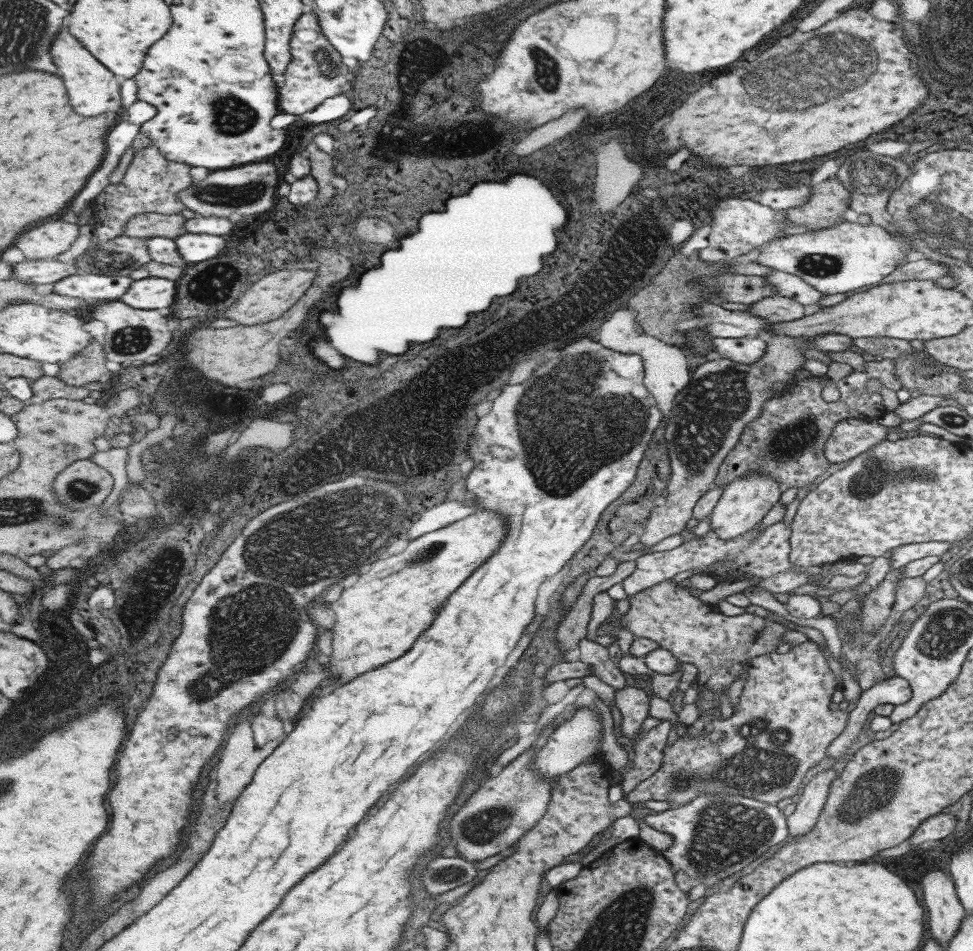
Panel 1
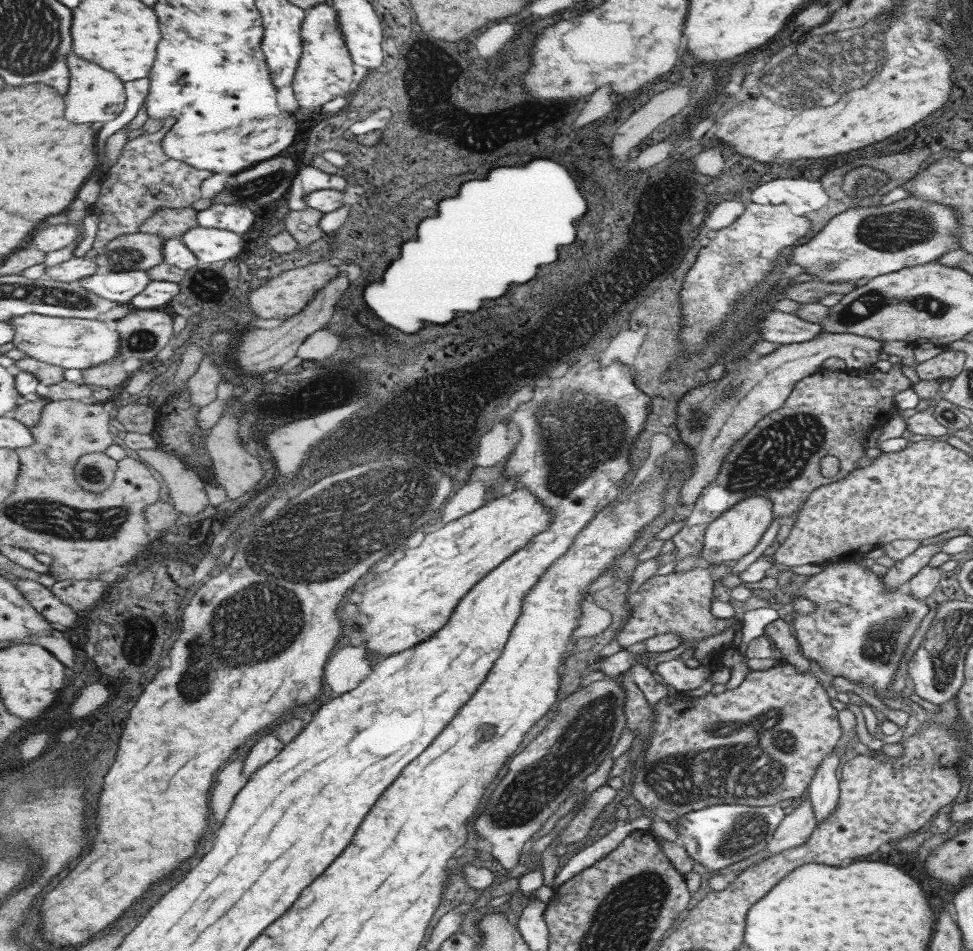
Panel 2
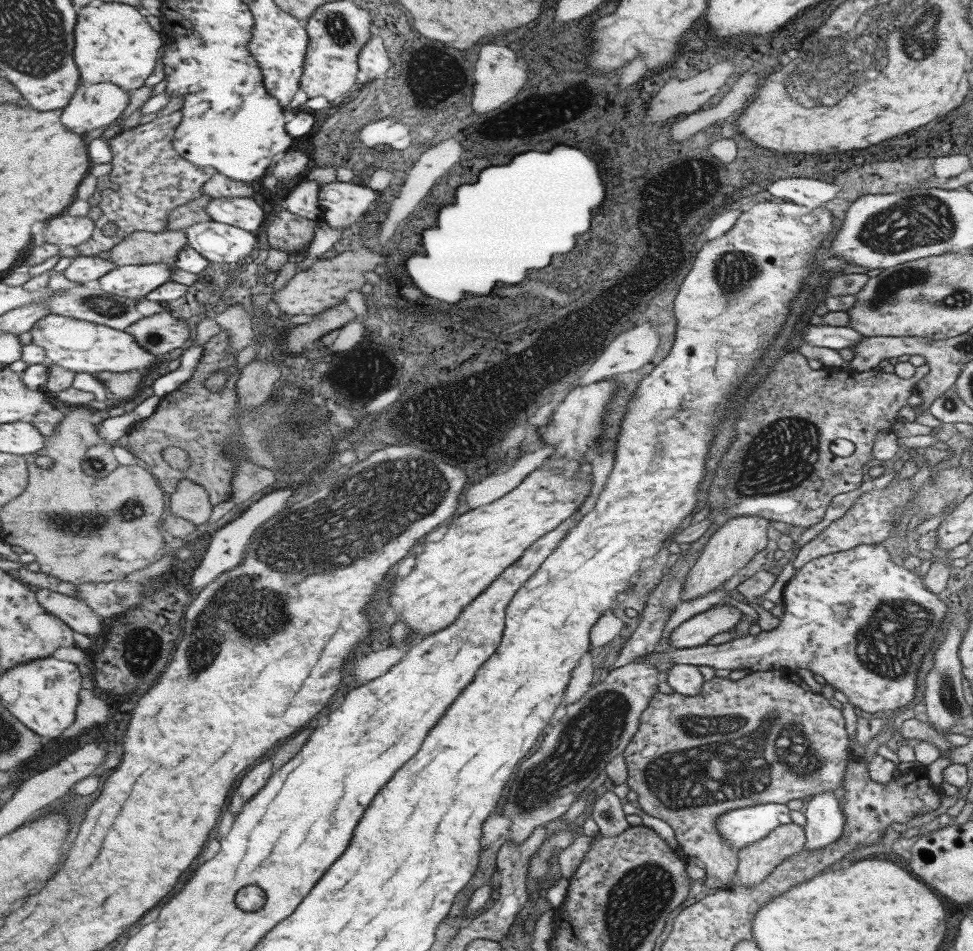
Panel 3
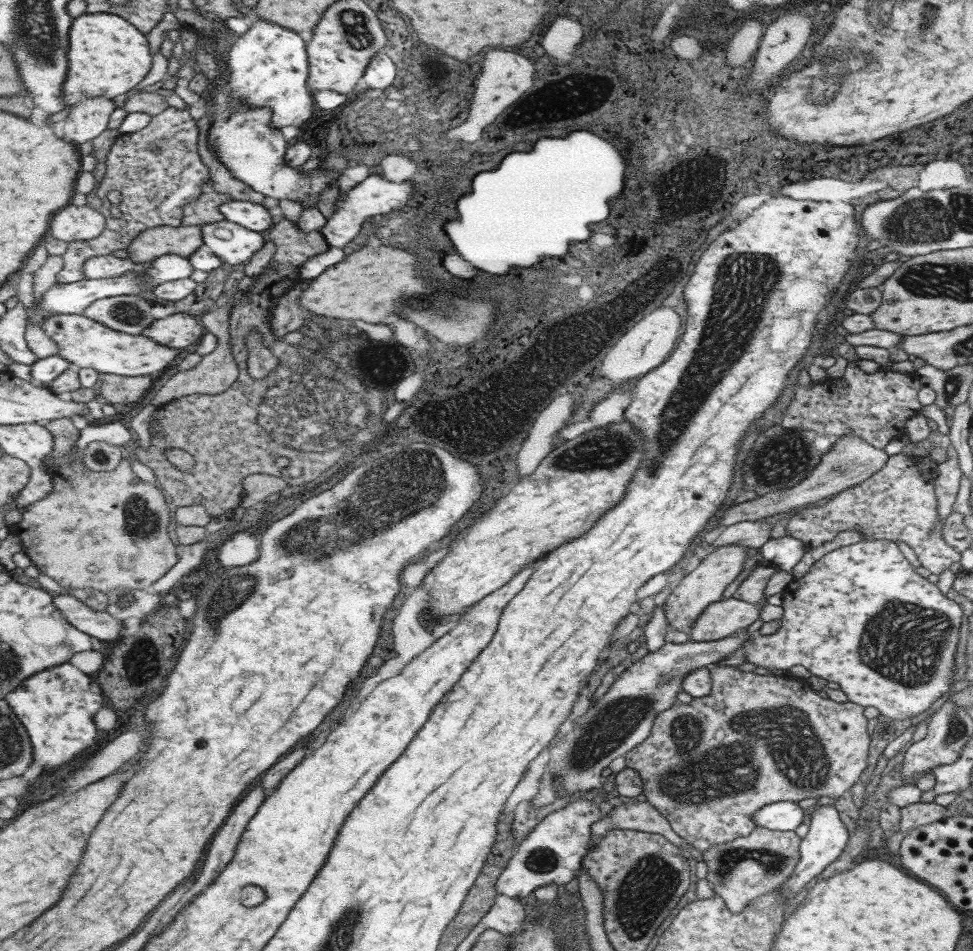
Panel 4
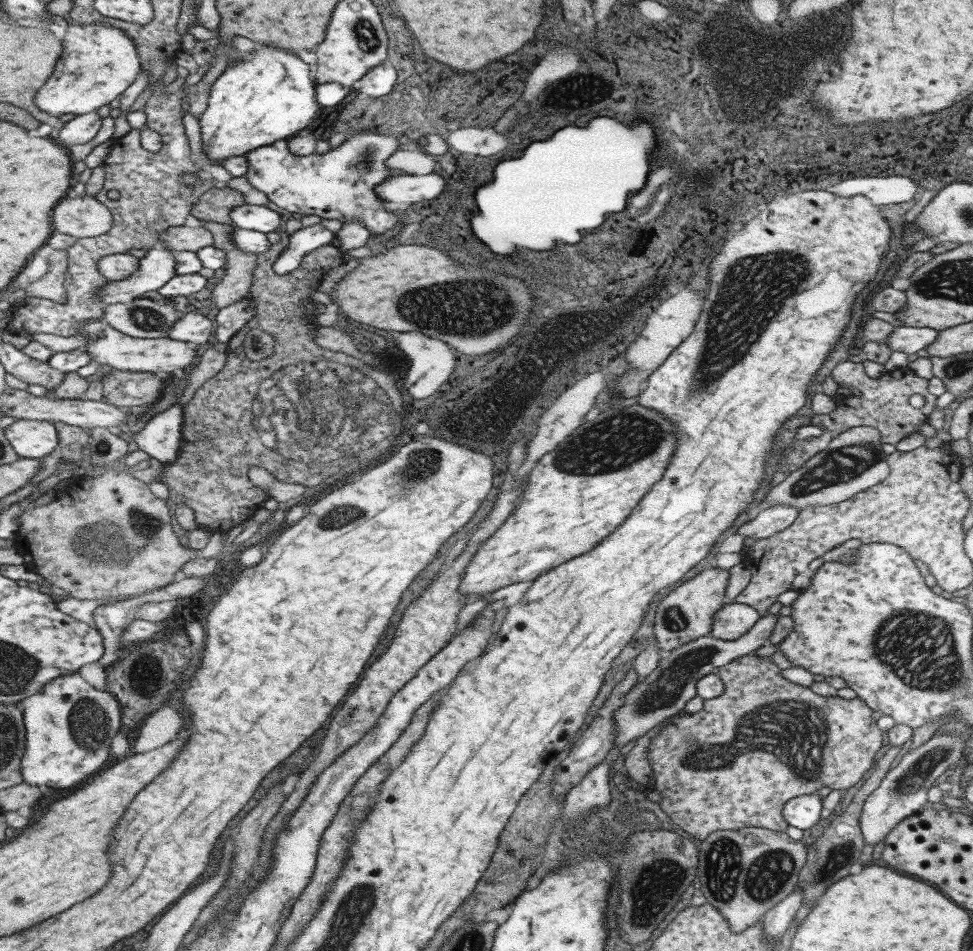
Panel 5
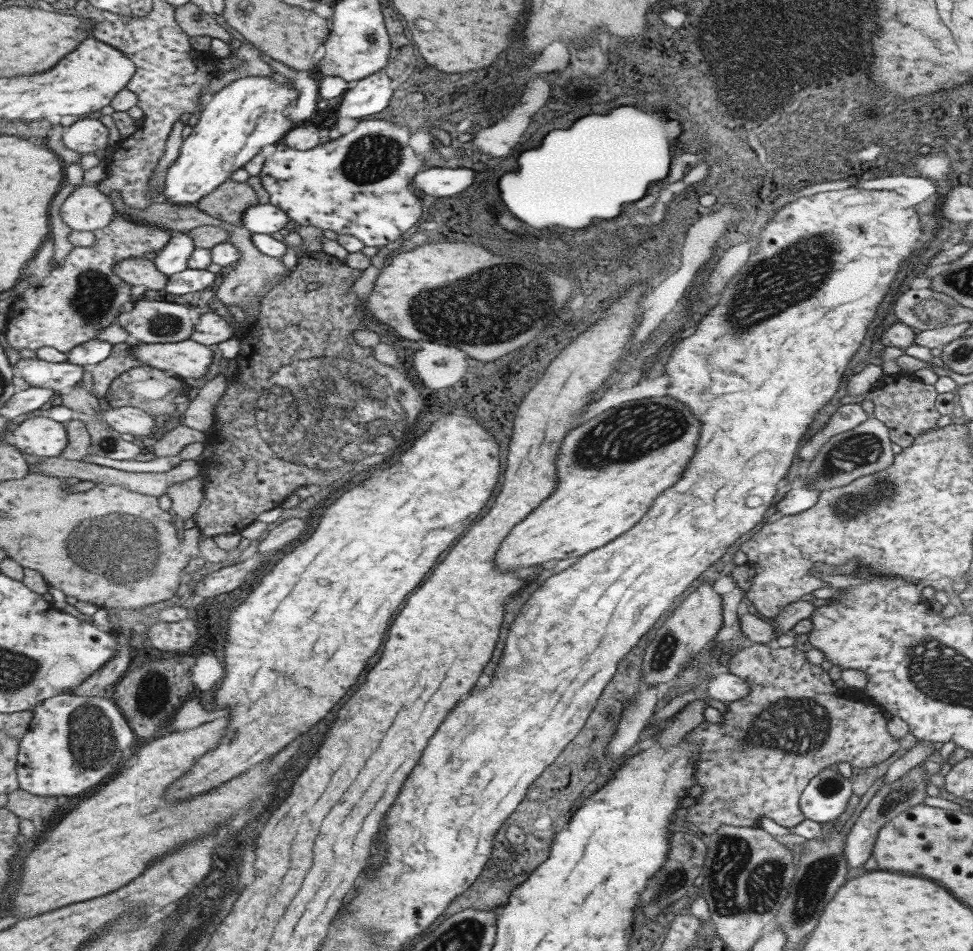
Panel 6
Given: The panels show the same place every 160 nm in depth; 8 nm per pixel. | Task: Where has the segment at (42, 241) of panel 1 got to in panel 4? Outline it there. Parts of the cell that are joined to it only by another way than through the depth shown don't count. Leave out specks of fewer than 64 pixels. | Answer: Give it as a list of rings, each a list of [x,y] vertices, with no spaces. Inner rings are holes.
[[[67,206],[59,211],[50,226],[50,237],[59,241],[91,240],[97,238],[106,227],[106,218],[100,210],[89,206]]]

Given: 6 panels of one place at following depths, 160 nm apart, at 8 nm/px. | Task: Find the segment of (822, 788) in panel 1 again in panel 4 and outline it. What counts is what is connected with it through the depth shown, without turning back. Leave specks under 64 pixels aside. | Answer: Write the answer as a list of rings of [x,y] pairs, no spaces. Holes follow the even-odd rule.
[[[755,827],[747,836],[714,844],[701,852],[702,861],[707,866],[703,882],[709,884],[714,896],[723,899],[732,913],[738,913],[750,900],[772,891],[787,880],[800,857],[799,841],[799,836],[792,830],[781,832]]]

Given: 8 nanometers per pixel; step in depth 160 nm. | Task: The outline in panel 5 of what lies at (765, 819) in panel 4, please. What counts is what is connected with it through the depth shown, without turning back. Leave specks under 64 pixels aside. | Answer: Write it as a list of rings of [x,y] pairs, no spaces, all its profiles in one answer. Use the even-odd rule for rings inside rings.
[[[803,794],[791,800],[782,808],[783,820],[793,828],[807,830],[815,826],[820,820],[819,811],[821,810],[822,801],[816,794]]]

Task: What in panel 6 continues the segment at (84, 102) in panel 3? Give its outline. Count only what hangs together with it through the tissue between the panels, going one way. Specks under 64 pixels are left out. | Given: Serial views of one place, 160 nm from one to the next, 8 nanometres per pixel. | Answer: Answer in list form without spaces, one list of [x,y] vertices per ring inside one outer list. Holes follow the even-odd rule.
[[[97,118],[78,120],[67,128],[63,142],[67,148],[80,155],[93,154],[109,146],[109,128]]]

